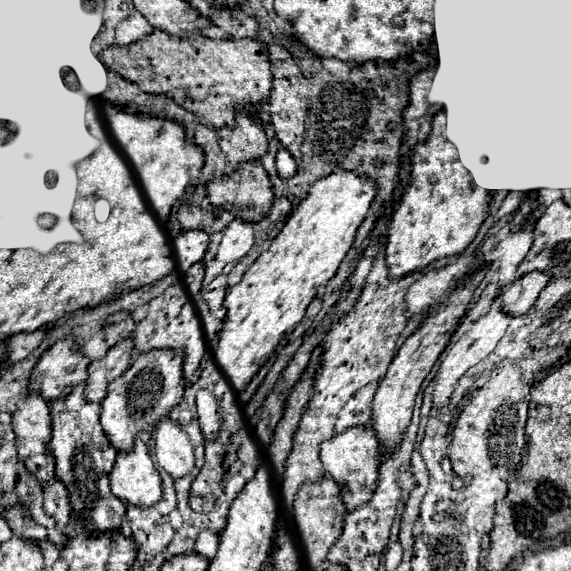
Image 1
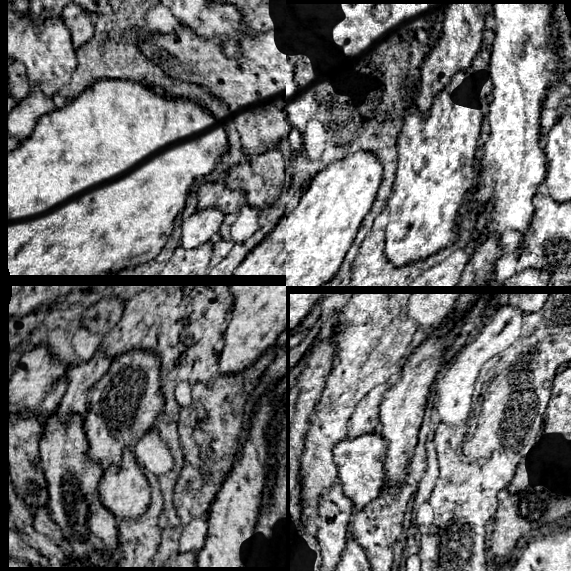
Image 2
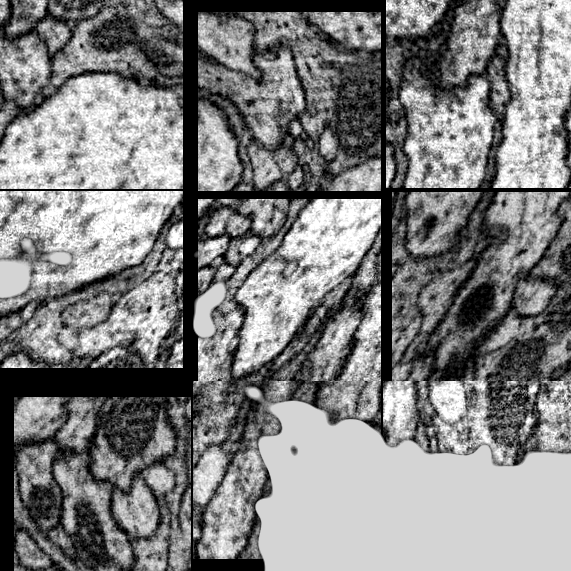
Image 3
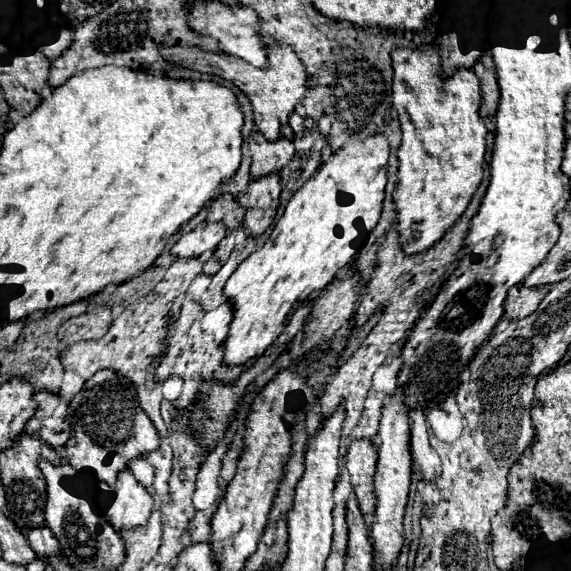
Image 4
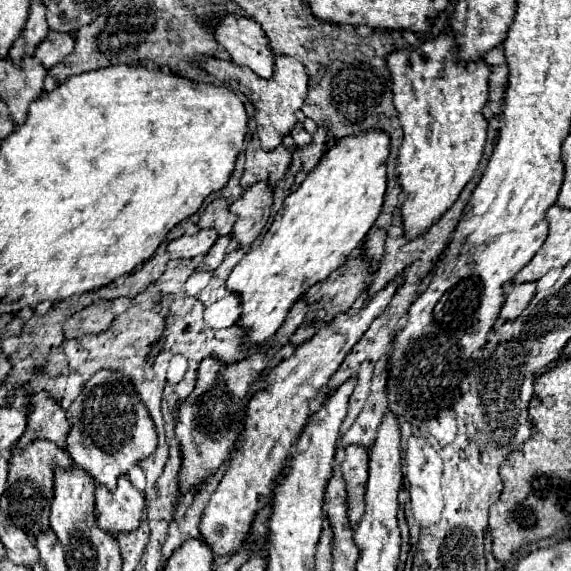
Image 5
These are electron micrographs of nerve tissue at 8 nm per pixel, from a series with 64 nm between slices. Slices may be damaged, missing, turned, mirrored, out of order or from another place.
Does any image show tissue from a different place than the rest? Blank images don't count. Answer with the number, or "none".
none

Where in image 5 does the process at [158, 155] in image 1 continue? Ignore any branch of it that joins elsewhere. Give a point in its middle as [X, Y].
[108, 163]

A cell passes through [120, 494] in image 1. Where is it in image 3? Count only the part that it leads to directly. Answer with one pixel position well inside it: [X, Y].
[137, 512]

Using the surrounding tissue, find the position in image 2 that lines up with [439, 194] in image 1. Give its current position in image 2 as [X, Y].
[435, 188]

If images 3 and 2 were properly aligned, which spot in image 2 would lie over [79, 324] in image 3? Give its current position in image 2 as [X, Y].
[91, 325]

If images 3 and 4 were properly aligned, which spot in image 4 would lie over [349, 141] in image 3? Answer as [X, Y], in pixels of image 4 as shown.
[343, 127]

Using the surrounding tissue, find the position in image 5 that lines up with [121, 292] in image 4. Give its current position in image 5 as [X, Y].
[124, 290]

